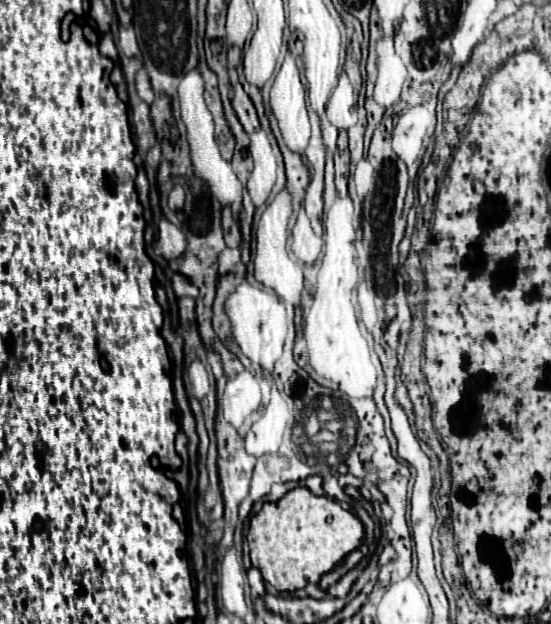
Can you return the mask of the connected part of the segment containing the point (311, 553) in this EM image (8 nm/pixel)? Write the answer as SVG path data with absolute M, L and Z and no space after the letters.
M304 486L290 490L278 502L266 502L262 510L252 516L250 532L246 536L252 566L258 568L262 578L280 592L294 592L308 584L318 584L320 576L356 550L362 538L364 526L356 516L328 496L314 496Z

